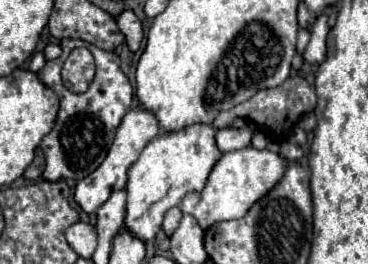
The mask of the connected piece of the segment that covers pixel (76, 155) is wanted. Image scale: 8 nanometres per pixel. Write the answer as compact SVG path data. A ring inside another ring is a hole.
M63 39L61 49L63 49L63 53L59 59L47 61L45 67L41 71L37 71L37 77L41 79L41 83L45 83L49 89L53 89L61 103L55 127L41 141L41 149L43 149L45 161L47 161L43 177L47 181L59 181L59 179L77 179L79 181L85 175L93 173L103 163L103 159L113 143L113 135L115 135L123 115L131 107L133 89L131 89L129 79L123 75L121 59L115 53L97 49L95 45L85 43L81 39ZM75 47L87 47L93 53L93 57L97 57L97 73L85 93L71 93L69 89L65 89L61 85L63 61Z

